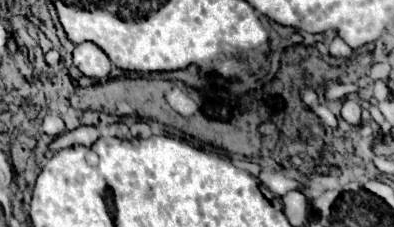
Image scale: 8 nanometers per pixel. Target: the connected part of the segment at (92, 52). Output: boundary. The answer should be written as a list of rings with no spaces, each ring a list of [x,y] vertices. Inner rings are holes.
[[[93,42],[77,44],[73,50],[73,64],[89,78],[105,80],[111,70],[109,56]]]

